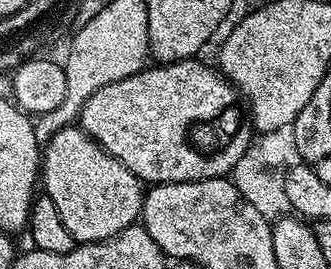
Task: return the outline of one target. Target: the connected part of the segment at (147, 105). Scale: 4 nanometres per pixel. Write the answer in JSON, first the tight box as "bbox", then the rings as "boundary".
{"bbox":[78,59,254,185],"boundary":[[[203,59],[179,60],[163,66],[145,66],[130,78],[110,82],[102,90],[94,90],[82,106],[78,127],[90,140],[108,151],[126,170],[130,170],[145,185],[181,184],[195,180],[224,178],[232,173],[239,158],[246,152],[254,132],[240,121],[242,104],[231,82],[215,67],[207,68]]]}

